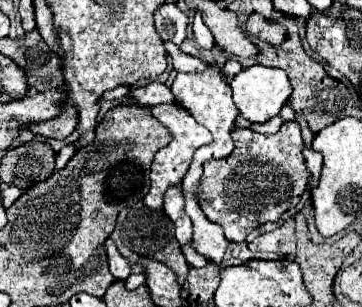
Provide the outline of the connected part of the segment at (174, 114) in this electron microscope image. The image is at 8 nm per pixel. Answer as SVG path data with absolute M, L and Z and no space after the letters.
M177 102L175 104L157 104L151 108L151 114L169 130L171 134L171 142L161 148L157 154L155 154L155 160L151 164L151 190L147 192L147 196L143 198L143 204L151 210L161 210L163 208L163 198L165 198L165 192L171 188L171 186L179 186L183 176L187 174L189 166L191 166L191 160L193 160L193 154L199 146L205 146L211 142L211 132L201 126L185 108L181 108Z

